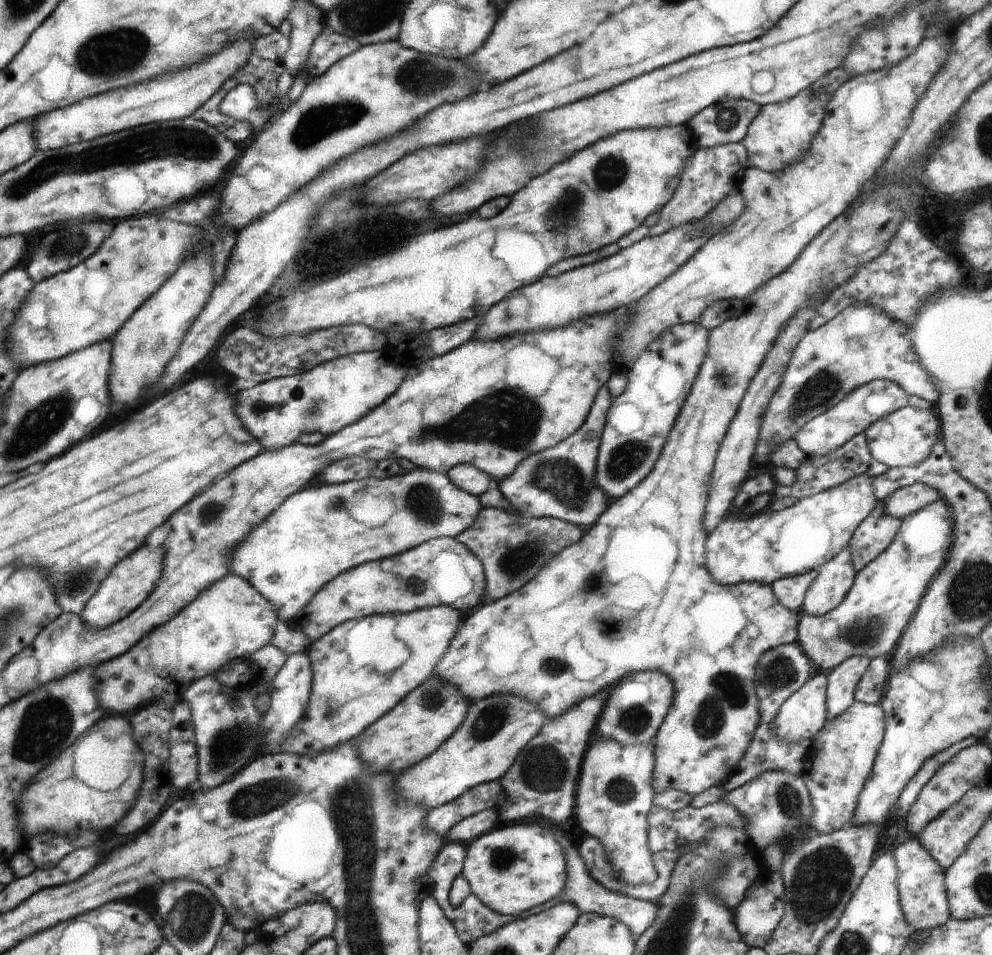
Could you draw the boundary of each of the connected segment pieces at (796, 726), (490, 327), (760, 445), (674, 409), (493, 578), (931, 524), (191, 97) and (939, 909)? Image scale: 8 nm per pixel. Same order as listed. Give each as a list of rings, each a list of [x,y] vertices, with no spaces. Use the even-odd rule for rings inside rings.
[[[816,674],[793,692],[775,718],[776,734],[785,743],[812,740],[827,722],[827,676]]]
[[[694,221],[671,228],[658,236],[648,235],[632,246],[620,249],[614,256],[595,263],[555,277],[545,274],[536,282],[513,290],[504,300],[489,308],[473,338],[487,341],[527,332],[548,331],[587,316],[628,308],[684,266],[710,236],[712,234],[703,235],[702,221]],[[510,302],[516,302],[518,306],[524,304],[524,310],[514,316],[510,312]]]
[[[867,304],[849,306],[817,329],[808,330],[792,353],[780,388],[771,396],[755,448],[755,462],[765,467],[770,463],[772,449],[792,439],[809,420],[873,380],[899,384],[910,397],[919,396],[934,406],[941,392],[932,376],[924,372],[909,335],[910,327]]]
[[[698,322],[668,327],[626,371],[624,392],[611,399],[594,475],[598,488],[609,501],[630,492],[652,472],[707,355],[709,332]]]
[[[483,506],[472,526],[455,539],[468,548],[483,564],[485,594],[495,601],[512,594],[530,582],[560,551],[578,542],[586,530],[588,528],[581,528],[554,517],[522,516],[520,518],[514,512],[509,513],[504,509]]]
[[[942,498],[938,499],[935,505],[917,510],[901,519],[901,525],[890,546],[862,570],[857,571],[848,594],[834,610],[817,617],[801,613],[797,644],[809,660],[821,666],[822,670],[832,670],[853,656],[873,659],[890,654],[914,616],[931,582],[951,555],[952,545],[953,514]]]
[[[253,38],[236,39],[230,47],[189,69],[167,72],[138,85],[114,89],[71,104],[68,108],[54,109],[39,115],[33,122],[35,138],[39,141],[38,150],[61,149],[80,141],[91,141],[150,123],[192,117],[238,68],[244,66],[246,59],[250,58],[252,44]]]
[[[918,839],[911,841],[902,843],[891,852],[897,864],[897,889],[905,921],[914,931],[942,926],[951,918],[944,884],[945,871]]]

